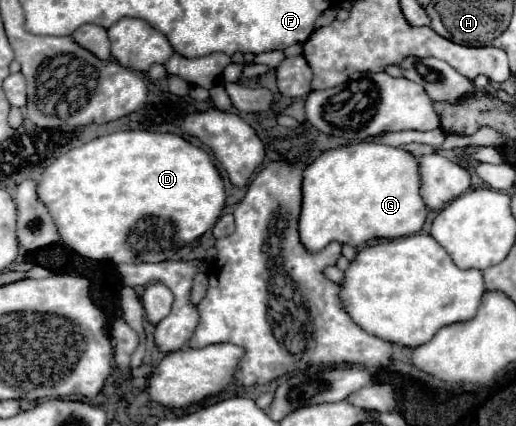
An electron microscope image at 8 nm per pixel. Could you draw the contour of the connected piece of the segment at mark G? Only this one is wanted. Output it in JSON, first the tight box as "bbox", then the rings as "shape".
{"bbox":[299,144,427,254],"shape":[[[353,144],[321,152],[303,170],[303,200],[299,214],[299,240],[307,252],[317,254],[329,242],[361,248],[375,240],[395,240],[421,230],[427,208],[419,198],[417,160],[403,148],[385,144]]]}

